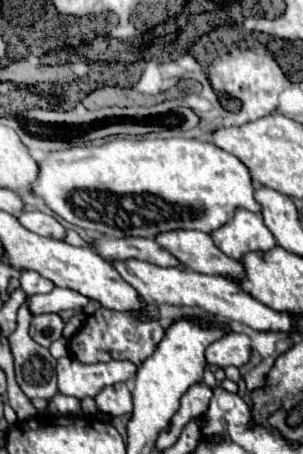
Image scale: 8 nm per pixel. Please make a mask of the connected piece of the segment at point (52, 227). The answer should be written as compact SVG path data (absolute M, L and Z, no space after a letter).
M42 211L22 213L22 215L18 215L18 219L20 219L20 223L24 223L24 227L28 227L36 235L50 237L50 239L64 239L66 237L64 225L58 219L54 219L52 215L46 215Z

